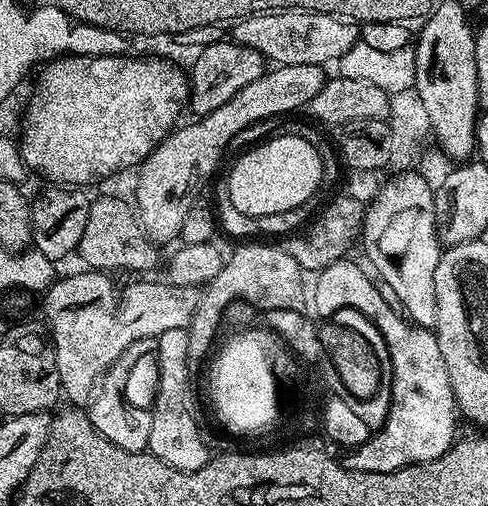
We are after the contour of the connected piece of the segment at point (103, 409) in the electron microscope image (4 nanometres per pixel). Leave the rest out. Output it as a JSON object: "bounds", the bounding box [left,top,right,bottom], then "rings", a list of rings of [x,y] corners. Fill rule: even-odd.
{"bounds":[90,338,156,452],"rings":[[[143,338],[134,344],[130,344],[130,348],[126,348],[126,352],[122,352],[122,356],[118,356],[118,360],[114,360],[114,364],[106,371],[104,377],[100,379],[98,389],[91,399],[90,417],[94,428],[98,428],[98,432],[102,436],[106,436],[106,440],[110,440],[118,448],[126,448],[137,452],[148,450],[152,411],[148,408],[143,410],[140,406],[131,406],[128,403],[127,396],[124,395],[124,389],[128,386],[130,370],[138,362],[142,361],[147,354],[149,357],[155,349],[156,339],[154,338]]]}

